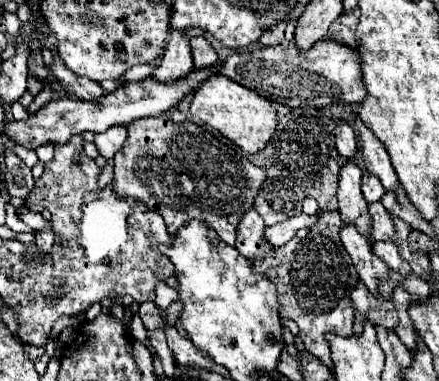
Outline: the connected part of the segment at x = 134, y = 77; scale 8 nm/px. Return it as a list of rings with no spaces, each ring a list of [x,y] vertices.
[[[151,64],[136,65],[126,71],[126,73],[121,76],[119,81],[140,81],[146,77],[150,77],[152,75],[152,70],[154,69],[155,67],[153,68],[153,65]]]

